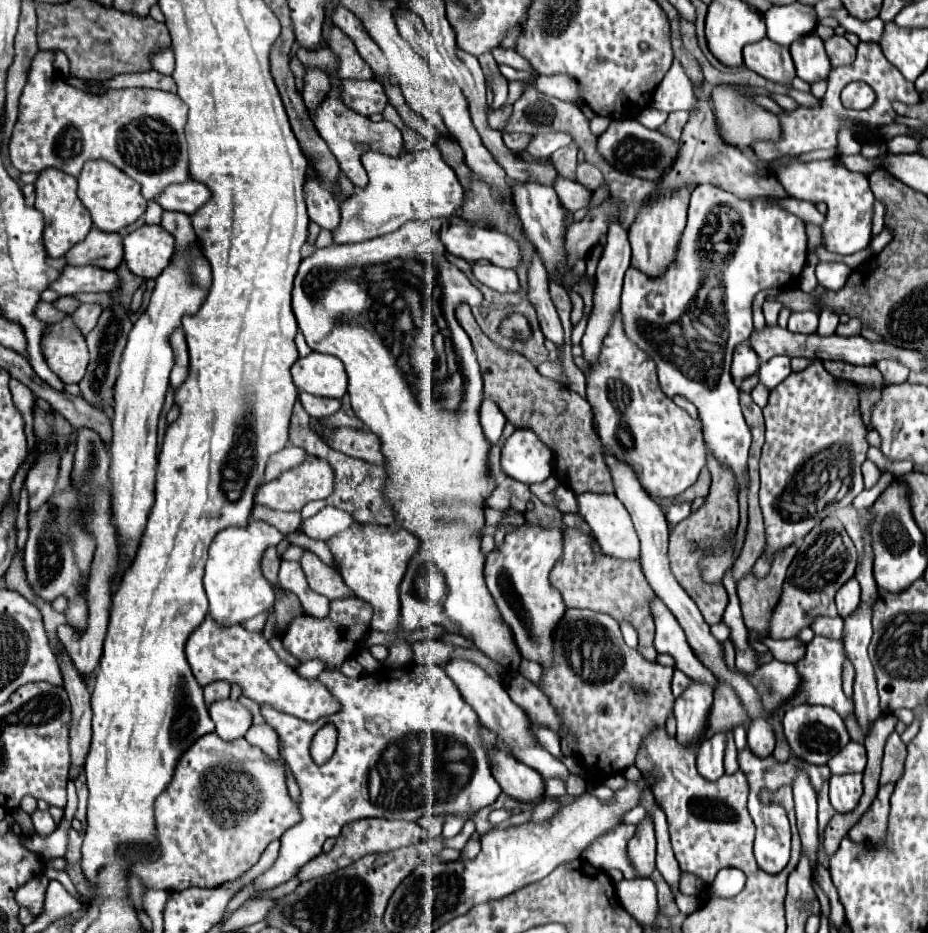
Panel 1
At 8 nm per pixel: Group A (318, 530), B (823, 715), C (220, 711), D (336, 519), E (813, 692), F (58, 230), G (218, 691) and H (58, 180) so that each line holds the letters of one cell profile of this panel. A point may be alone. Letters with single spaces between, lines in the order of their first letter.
A D
B
C
E
F H
G

